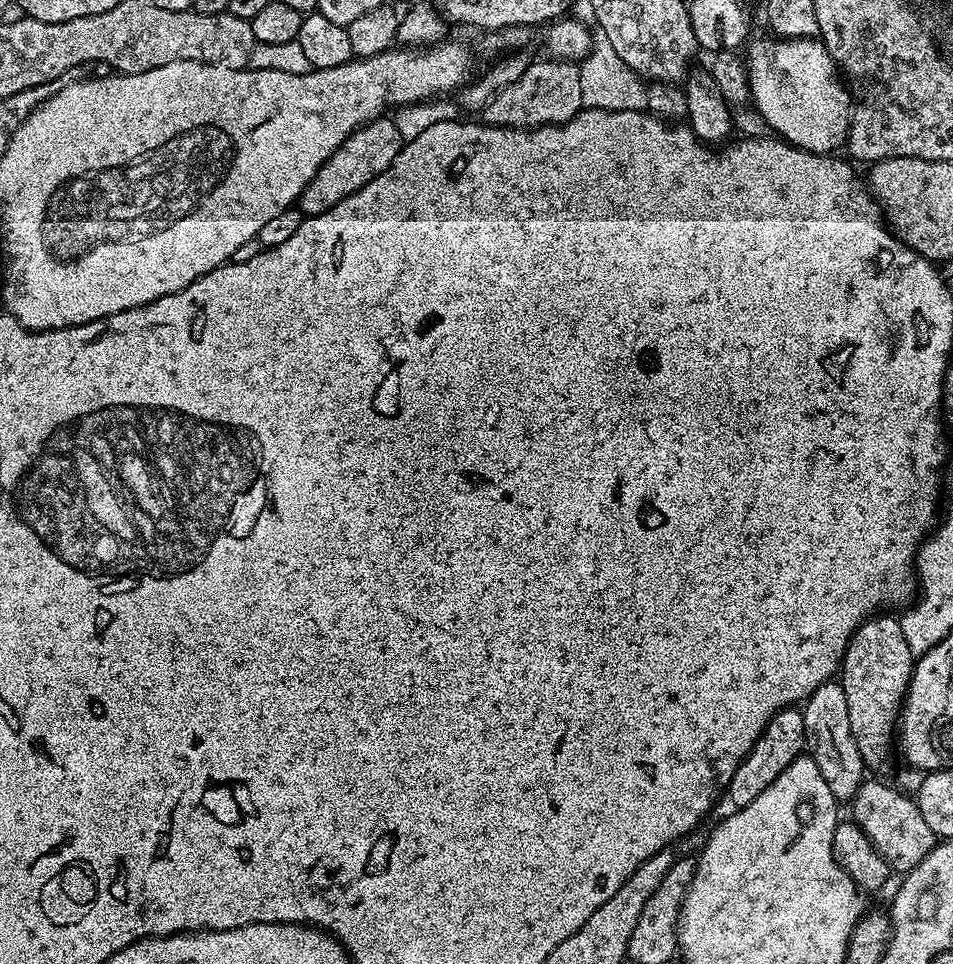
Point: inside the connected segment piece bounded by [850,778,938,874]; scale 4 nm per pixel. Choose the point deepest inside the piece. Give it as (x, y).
(891, 819)

